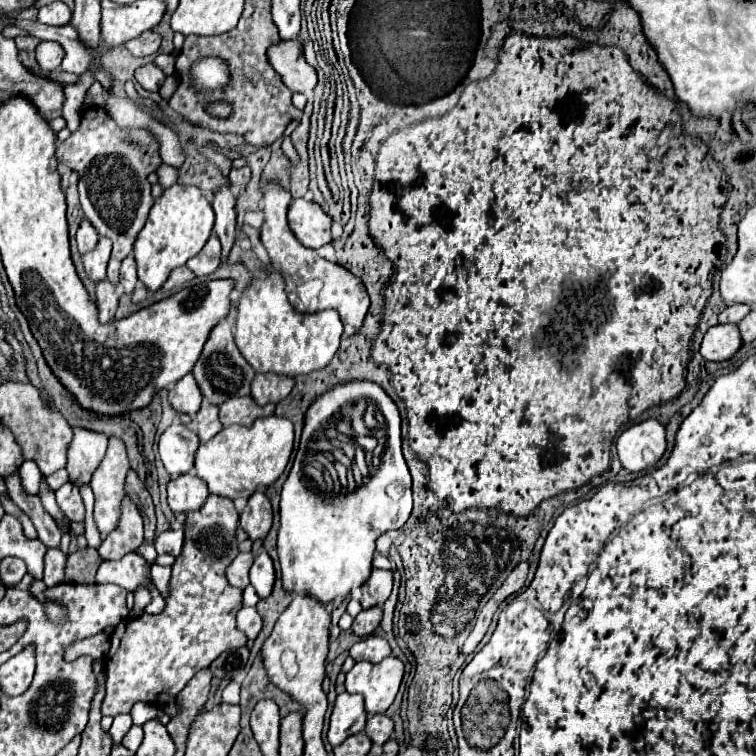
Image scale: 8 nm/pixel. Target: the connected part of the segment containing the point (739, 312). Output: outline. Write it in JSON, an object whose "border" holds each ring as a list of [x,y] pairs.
{"border":[[[732,304],[718,316],[718,322],[720,324],[728,324],[728,322],[738,324],[748,312],[750,312],[750,306],[746,306],[746,304]]]}

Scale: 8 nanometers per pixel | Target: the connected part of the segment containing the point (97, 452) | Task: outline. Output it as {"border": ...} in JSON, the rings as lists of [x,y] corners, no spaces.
{"border":[[[74,426],[74,438],[68,446],[68,464],[66,470],[70,474],[70,480],[76,484],[90,482],[92,472],[98,468],[100,460],[104,458],[108,436],[102,432],[86,430]]]}

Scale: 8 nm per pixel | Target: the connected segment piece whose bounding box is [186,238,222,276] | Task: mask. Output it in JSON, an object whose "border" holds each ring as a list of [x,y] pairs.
{"border":[[[210,238],[204,246],[204,250],[200,254],[196,254],[196,258],[190,258],[186,262],[186,266],[196,274],[196,276],[206,276],[212,274],[218,266],[220,266],[220,242],[216,238]]]}

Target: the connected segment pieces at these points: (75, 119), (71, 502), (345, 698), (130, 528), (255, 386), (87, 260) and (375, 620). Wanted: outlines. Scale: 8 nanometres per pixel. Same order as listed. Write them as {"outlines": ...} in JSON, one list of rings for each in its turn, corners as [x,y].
{"outlines":[[[[90,70],[82,74],[76,84],[64,88],[65,101],[62,107],[62,116],[71,132],[75,132],[80,125],[80,113],[78,110],[84,101],[86,90],[94,81],[93,72]]],[[[68,482],[62,488],[58,488],[56,490],[56,502],[68,520],[72,520],[72,522],[84,520],[84,502],[78,494],[78,486]]],[[[338,694],[328,728],[328,742],[332,746],[342,744],[348,736],[358,734],[366,726],[366,710],[364,698],[360,694]]],[[[124,496],[120,504],[120,522],[112,534],[108,534],[100,548],[99,555],[104,560],[119,560],[126,552],[138,548],[144,542],[144,530],[142,530],[142,516],[136,510],[136,504],[132,498]]],[[[256,374],[252,382],[252,398],[258,406],[278,404],[282,402],[294,386],[292,378],[284,378],[278,374]]],[[[100,238],[96,250],[82,256],[84,270],[86,270],[88,278],[96,284],[106,280],[106,266],[108,266],[108,260],[110,260],[110,250],[112,250],[112,242],[108,238]]],[[[380,606],[362,610],[362,612],[354,618],[352,630],[354,630],[356,636],[370,636],[370,634],[374,634],[374,630],[380,626],[380,620],[382,620],[382,608],[380,608]]]]}

